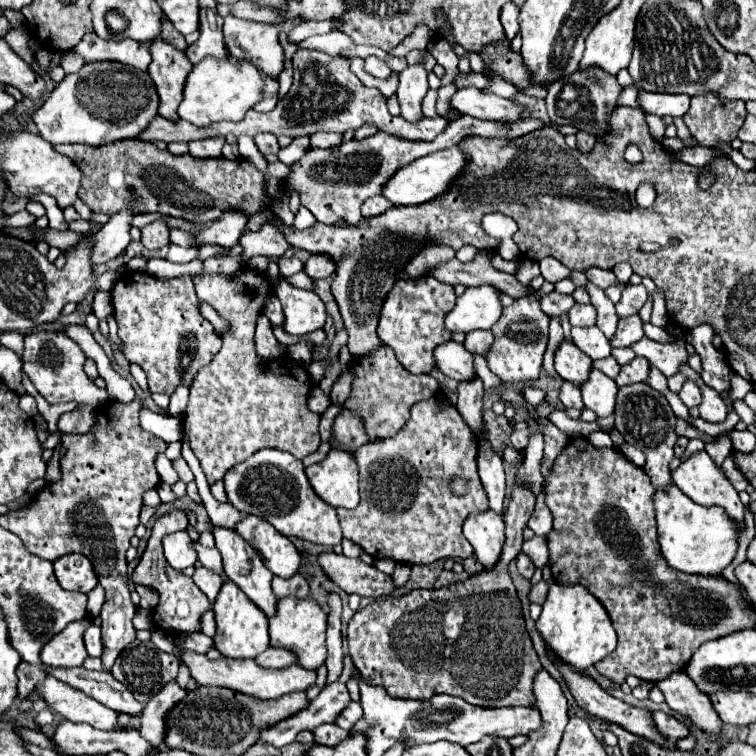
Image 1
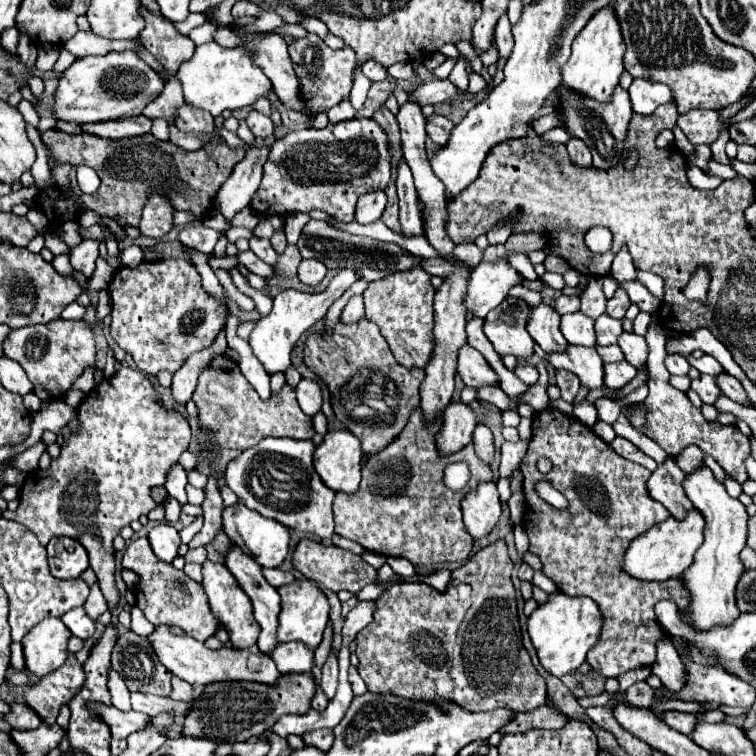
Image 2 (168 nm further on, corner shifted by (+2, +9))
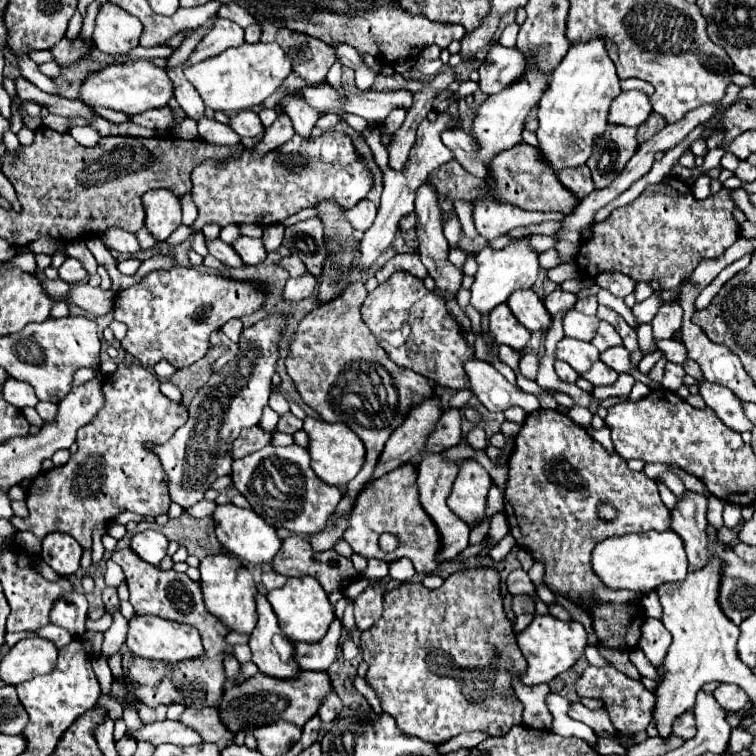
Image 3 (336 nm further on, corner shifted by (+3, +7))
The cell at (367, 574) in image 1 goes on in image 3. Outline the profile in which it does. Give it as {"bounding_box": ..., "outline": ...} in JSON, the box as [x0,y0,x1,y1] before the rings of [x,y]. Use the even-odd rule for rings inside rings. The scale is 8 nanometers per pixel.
{"bounding_box":[271,535,359,593],"outline":[[[297,535],[283,539],[279,553],[277,553],[277,555],[273,557],[273,561],[271,561],[271,567],[273,567],[273,571],[277,571],[277,573],[281,573],[281,575],[285,575],[285,577],[305,577],[305,575],[311,575],[311,577],[315,577],[315,579],[321,583],[321,587],[323,587],[327,593],[331,593],[331,591],[335,591],[335,589],[345,589],[345,583],[355,581],[355,579],[359,577],[359,573],[353,569],[351,559],[341,557],[337,551],[315,553],[315,551],[311,549],[309,541],[297,537]]]}

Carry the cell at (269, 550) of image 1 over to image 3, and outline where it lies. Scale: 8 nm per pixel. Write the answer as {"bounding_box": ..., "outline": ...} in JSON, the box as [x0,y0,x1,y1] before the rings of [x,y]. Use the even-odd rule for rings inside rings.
{"bounding_box":[213,503,281,565],"outline":[[[231,503],[219,505],[213,513],[213,519],[215,519],[215,533],[217,533],[219,543],[229,553],[233,553],[235,557],[239,557],[243,561],[251,561],[251,563],[259,563],[259,565],[269,563],[281,547],[281,541],[275,533],[275,527],[265,523],[265,519],[259,517],[257,513],[253,513],[251,509],[239,509]]]}

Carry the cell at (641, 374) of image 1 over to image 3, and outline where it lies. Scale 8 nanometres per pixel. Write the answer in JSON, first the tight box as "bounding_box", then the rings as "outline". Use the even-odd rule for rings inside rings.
{"bounding_box":[581,361,617,387],"outline":[[[597,361],[585,375],[581,375],[583,379],[587,379],[589,383],[593,383],[595,387],[599,385],[613,385],[617,381],[617,373],[613,369],[609,369],[603,361]]]}

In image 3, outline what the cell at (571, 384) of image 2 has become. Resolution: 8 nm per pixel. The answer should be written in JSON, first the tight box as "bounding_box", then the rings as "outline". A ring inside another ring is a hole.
{"bounding_box":[555,359,579,383],"outline":[[[559,359],[555,361],[555,373],[559,375],[559,379],[563,379],[567,383],[575,383],[575,379],[579,377],[573,367],[569,367],[565,361],[559,361]]]}

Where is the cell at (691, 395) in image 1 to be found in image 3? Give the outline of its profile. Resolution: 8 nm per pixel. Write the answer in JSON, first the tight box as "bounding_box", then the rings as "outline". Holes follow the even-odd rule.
{"bounding_box":[699,381,753,433],"outline":[[[701,381],[699,387],[701,387],[699,393],[705,399],[707,407],[711,407],[725,425],[729,425],[731,429],[737,429],[739,433],[753,429],[753,423],[747,419],[743,411],[741,399],[731,389],[709,381]]]}

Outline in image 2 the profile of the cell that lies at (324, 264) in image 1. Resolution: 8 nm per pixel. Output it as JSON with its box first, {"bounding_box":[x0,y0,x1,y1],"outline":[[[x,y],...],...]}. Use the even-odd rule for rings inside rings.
{"bounding_box":[298,259,326,285],"outline":[[[302,259],[298,265],[298,277],[306,285],[318,285],[326,275],[326,267],[318,259]]]}

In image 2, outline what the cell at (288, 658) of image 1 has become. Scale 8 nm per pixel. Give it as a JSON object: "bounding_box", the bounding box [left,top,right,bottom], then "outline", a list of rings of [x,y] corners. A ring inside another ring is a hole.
{"bounding_box":[270,641,314,673],"outline":[[[300,641],[278,643],[270,657],[280,673],[308,673],[314,663],[314,653]]]}

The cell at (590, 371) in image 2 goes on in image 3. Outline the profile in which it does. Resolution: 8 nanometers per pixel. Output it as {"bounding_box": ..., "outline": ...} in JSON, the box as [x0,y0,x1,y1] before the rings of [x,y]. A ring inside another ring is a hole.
{"bounding_box":[555,337,599,375],"outline":[[[563,337],[563,339],[557,343],[557,353],[555,353],[555,357],[567,361],[567,363],[581,375],[581,373],[589,371],[591,365],[599,359],[599,351],[597,351],[591,343]]]}

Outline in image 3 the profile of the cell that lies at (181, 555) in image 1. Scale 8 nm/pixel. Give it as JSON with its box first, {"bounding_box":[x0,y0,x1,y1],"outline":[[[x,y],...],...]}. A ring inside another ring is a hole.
{"bounding_box":[129,529,169,565],"outline":[[[145,529],[135,533],[129,543],[131,551],[149,565],[157,565],[167,555],[167,545],[169,541],[163,537],[163,533],[155,529]]]}

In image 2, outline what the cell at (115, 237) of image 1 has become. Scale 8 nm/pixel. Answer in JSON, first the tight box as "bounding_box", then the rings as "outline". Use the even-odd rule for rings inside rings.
{"bounding_box":[70,241,100,277],"outline":[[[82,241],[74,249],[70,249],[70,263],[74,269],[82,271],[86,277],[92,277],[94,273],[94,263],[100,255],[100,241]]]}

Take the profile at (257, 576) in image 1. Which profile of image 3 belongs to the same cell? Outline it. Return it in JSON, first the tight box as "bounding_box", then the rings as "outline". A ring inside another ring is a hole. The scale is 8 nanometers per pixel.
{"bounding_box":[249,595,301,679],"outline":[[[257,595],[257,613],[259,613],[259,623],[253,629],[251,641],[249,641],[249,647],[253,653],[253,663],[259,667],[259,671],[263,675],[269,675],[275,679],[295,679],[301,673],[299,665],[295,661],[283,663],[271,643],[273,635],[281,633],[281,631],[279,631],[277,617],[265,595]]]}

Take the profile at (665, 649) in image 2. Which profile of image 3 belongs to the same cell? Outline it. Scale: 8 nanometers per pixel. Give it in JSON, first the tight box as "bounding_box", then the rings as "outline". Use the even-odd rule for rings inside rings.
{"bounding_box":[639,617,671,665],"outline":[[[647,617],[641,625],[641,639],[639,639],[639,647],[643,649],[647,659],[653,665],[659,665],[663,661],[669,645],[671,645],[671,633],[663,627],[663,623],[659,619]]]}

